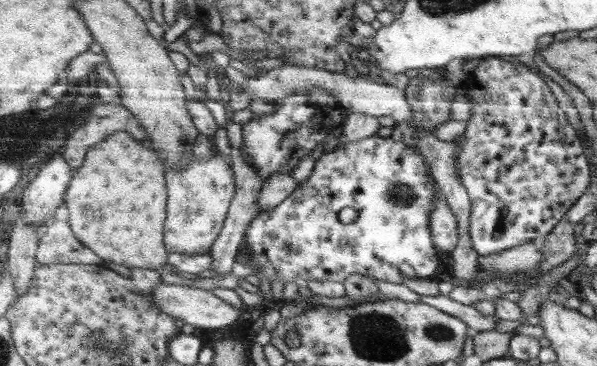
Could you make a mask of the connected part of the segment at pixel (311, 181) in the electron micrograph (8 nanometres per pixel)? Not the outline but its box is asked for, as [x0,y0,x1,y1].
[242,135,438,285]

